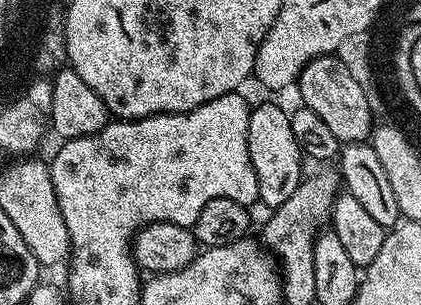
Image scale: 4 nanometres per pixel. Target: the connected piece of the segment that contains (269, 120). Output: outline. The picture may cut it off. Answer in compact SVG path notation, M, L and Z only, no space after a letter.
M263 101L252 108L249 115L249 163L253 163L253 172L257 175L259 201L267 204L268 210L281 207L281 203L287 202L293 191L297 191L305 176L305 158L297 147L291 114L286 108L283 110L271 101Z

